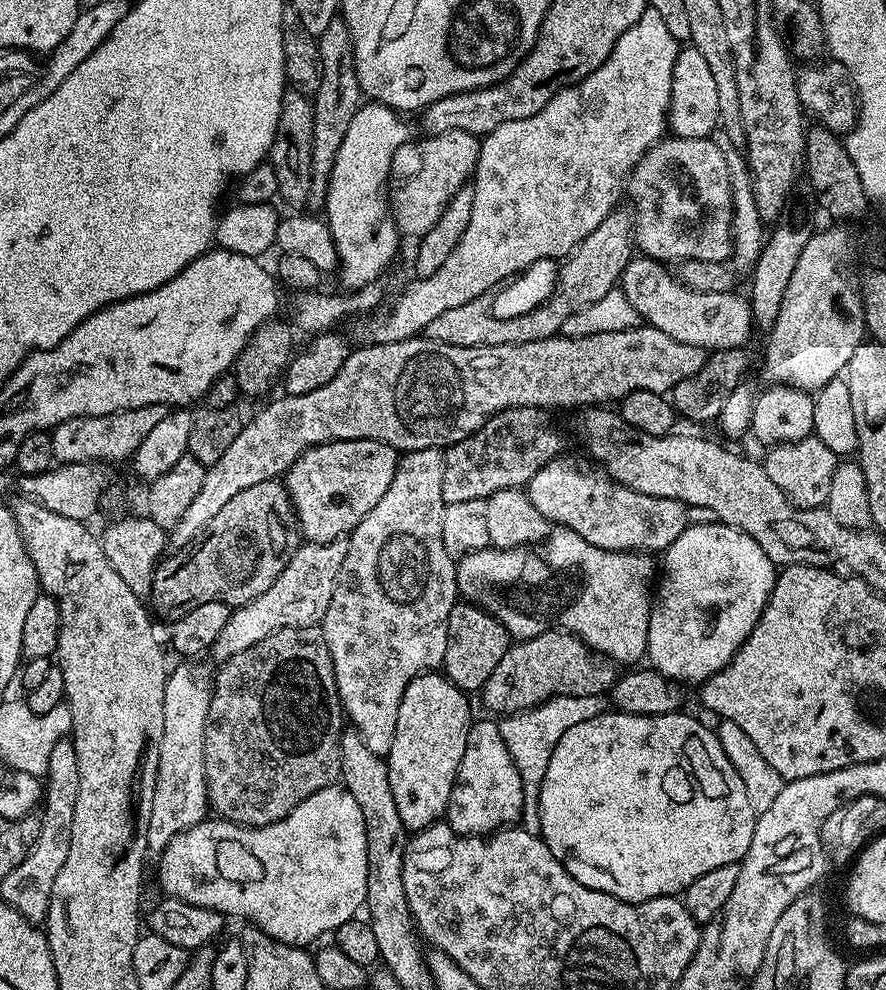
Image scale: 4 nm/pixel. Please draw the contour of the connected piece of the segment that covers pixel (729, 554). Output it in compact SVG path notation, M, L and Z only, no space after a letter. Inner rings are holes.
M689 523L684 533L663 553L664 577L659 577L648 627L648 654L651 667L669 681L703 685L705 680L722 671L734 658L736 651L754 630L762 610L768 604L778 575L777 565L766 558L766 550L742 530L729 524Z

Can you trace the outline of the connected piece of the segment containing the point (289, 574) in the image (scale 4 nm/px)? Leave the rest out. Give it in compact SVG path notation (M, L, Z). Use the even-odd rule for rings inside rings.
M341 538L325 544L304 542L301 545L289 560L283 561L280 573L268 590L262 590L258 598L247 604L231 609L226 627L222 629L222 634L218 634L210 649L210 656L216 662L226 661L234 654L242 654L242 650L262 642L262 638L283 628L309 628L323 621L330 598L334 598L334 586L338 582L342 562L346 562L348 542Z

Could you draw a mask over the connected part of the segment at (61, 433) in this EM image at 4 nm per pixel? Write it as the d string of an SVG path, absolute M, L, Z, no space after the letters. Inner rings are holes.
M163 404L142 406L125 412L102 414L101 416L79 416L62 422L51 429L54 446L54 461L60 464L100 464L104 460L124 460L135 457L138 446L146 442L146 434L158 426L166 415Z

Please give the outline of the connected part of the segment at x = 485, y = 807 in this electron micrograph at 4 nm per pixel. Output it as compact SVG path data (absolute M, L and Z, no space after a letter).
M477 719L469 730L466 754L462 754L454 790L450 794L446 822L461 836L491 834L505 826L515 825L520 811L526 808L518 766L514 766L510 750L506 750L499 723L492 720Z

